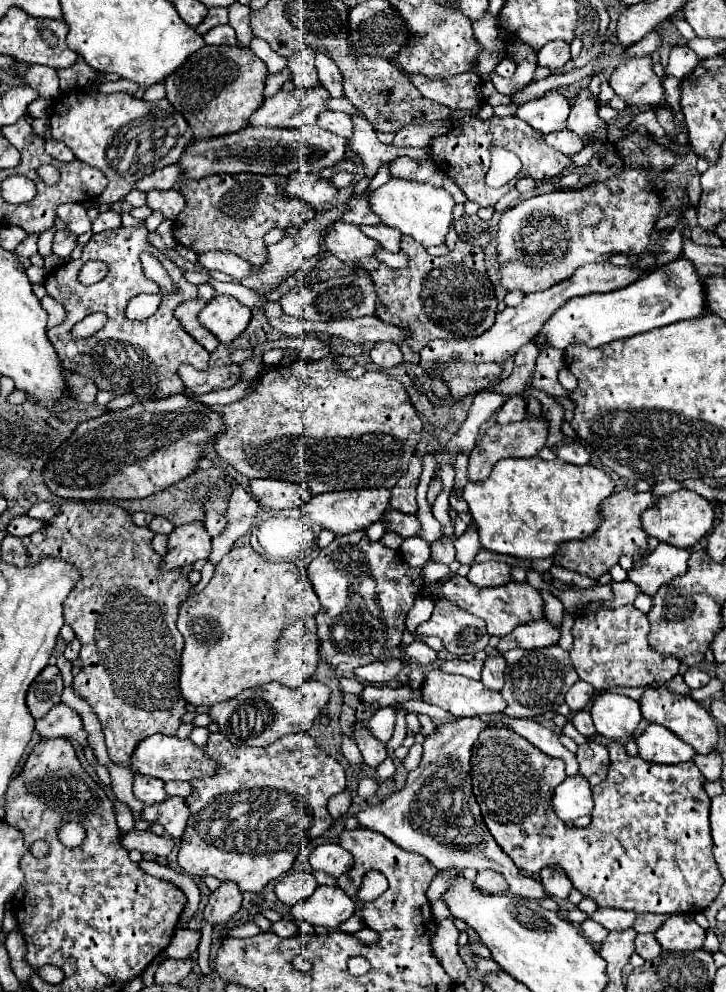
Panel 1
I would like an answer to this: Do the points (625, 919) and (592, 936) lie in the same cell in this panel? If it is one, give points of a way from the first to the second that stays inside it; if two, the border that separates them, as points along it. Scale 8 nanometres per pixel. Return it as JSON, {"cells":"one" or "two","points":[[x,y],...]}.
{"cells":"two","points":[[591,918],[591,920],[594,920],[595,922],[597,922],[597,924],[601,924],[601,926],[604,926],[608,930],[608,932]]}

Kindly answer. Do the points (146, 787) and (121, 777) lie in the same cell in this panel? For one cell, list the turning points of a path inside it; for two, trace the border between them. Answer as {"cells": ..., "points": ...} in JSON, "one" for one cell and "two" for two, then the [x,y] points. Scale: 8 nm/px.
{"cells":"two","points":[[135,774],[134,782],[132,785],[132,791],[135,795],[135,798],[137,798],[137,800],[140,800],[144,804],[144,806]]}

